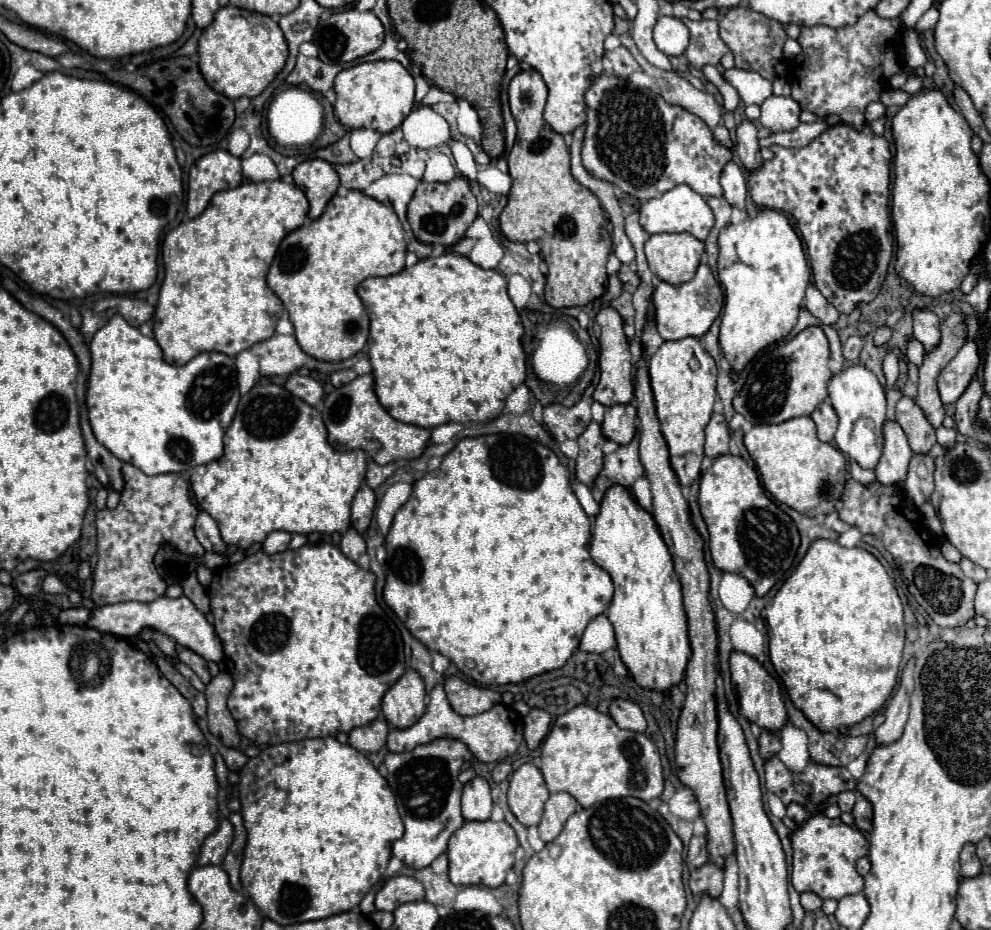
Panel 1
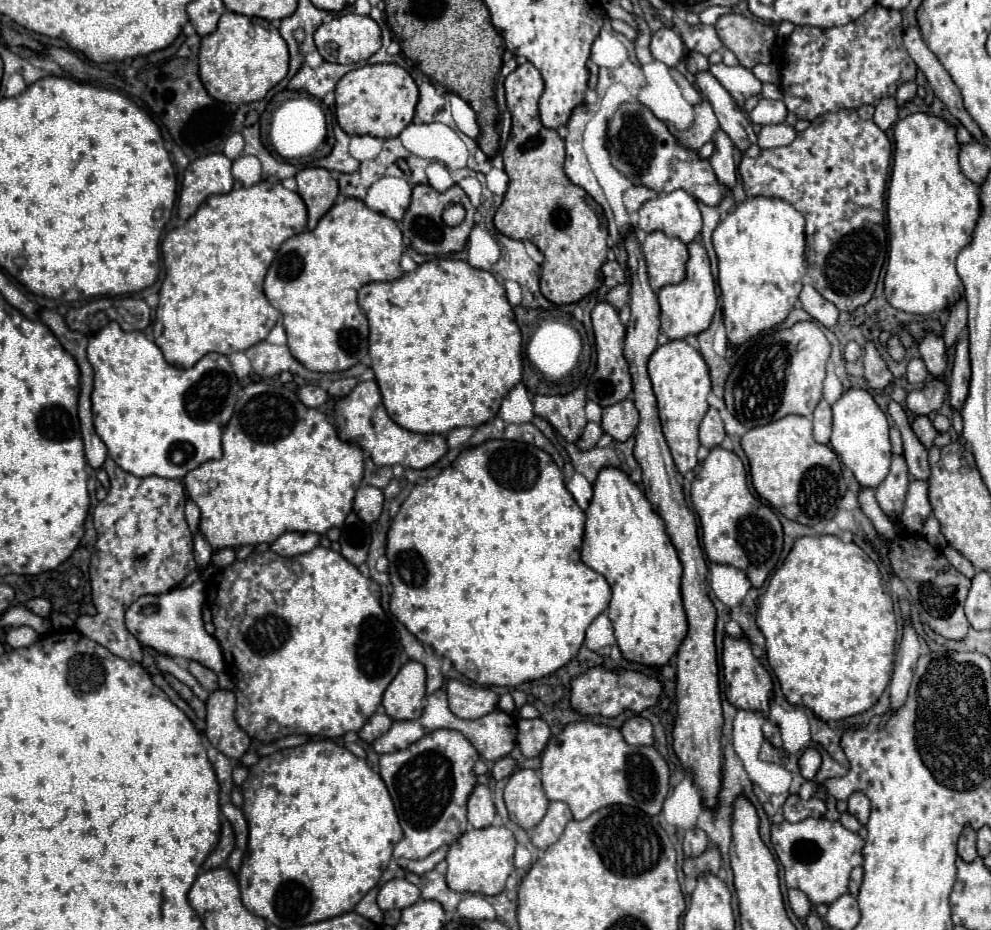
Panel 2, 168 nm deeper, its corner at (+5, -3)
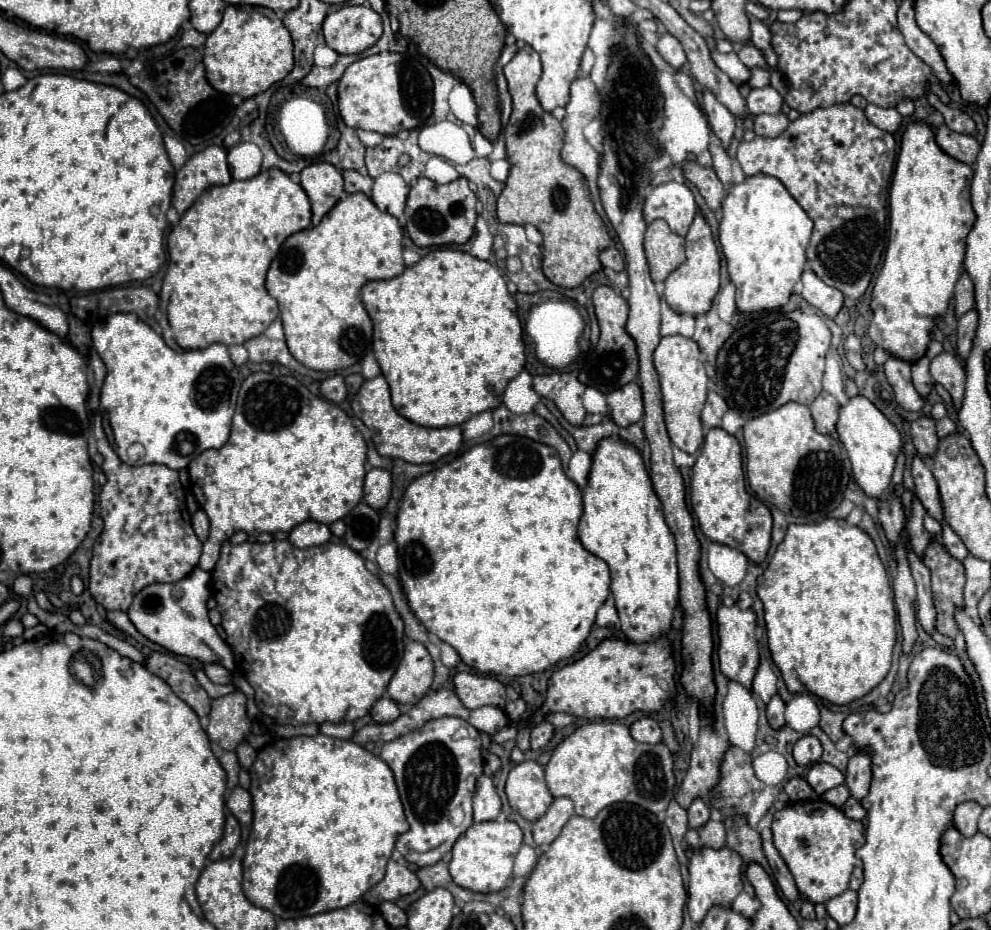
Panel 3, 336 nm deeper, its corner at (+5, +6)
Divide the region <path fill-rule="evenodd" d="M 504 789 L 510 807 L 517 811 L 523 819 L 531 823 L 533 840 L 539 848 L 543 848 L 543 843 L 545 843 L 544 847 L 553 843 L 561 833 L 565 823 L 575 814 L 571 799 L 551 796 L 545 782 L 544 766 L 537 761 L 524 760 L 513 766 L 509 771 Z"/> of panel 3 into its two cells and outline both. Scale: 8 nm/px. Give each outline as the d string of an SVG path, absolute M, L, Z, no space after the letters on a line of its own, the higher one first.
M534 760L513 766L504 789L510 807L530 823L543 817L554 800L545 782L544 766Z
M567 797L554 798L547 813L531 823L531 832L539 848L550 845L559 836L565 823L575 814L574 804Z

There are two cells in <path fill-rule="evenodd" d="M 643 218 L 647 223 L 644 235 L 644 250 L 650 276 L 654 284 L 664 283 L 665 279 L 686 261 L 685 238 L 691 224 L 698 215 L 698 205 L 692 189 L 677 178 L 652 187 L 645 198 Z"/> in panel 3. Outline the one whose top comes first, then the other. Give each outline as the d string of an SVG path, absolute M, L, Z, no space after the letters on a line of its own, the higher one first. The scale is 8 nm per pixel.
M677 178L652 187L643 205L645 222L661 219L677 235L685 236L698 215L698 205L692 189Z
M661 219L647 224L644 250L654 284L664 283L686 261L684 236L673 233Z

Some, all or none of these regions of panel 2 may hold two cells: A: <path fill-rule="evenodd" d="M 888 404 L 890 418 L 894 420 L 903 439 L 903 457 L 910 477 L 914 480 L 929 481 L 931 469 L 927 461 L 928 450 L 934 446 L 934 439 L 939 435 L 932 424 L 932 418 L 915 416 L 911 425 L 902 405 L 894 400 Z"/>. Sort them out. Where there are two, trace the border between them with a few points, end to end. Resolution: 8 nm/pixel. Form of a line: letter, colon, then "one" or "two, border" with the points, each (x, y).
A: two, border (912, 425), (911, 428), (914, 435), (927, 450)

